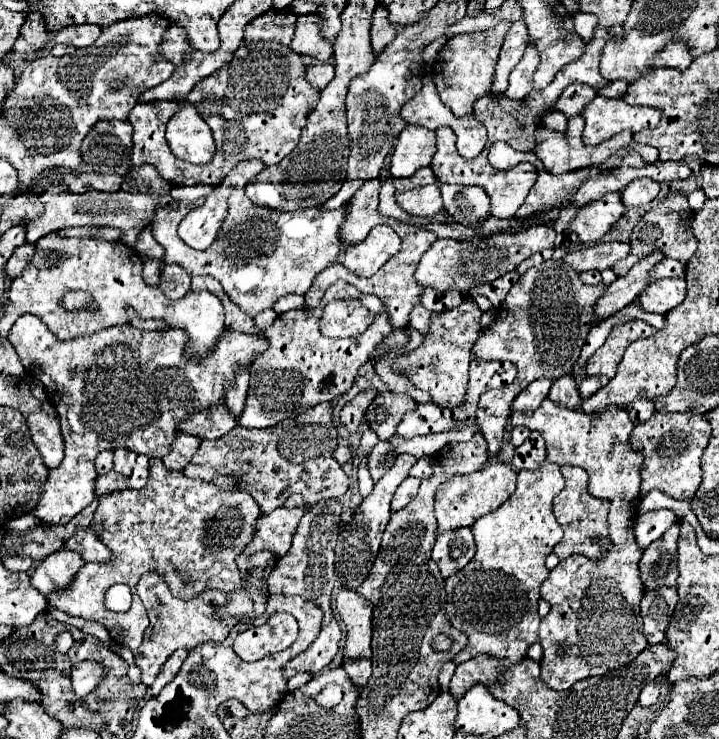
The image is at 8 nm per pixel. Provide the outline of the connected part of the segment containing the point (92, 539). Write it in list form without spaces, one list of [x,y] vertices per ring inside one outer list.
[[[89,525],[89,527],[83,527],[79,529],[67,543],[65,547],[77,551],[83,555],[85,561],[109,561],[111,559],[111,551],[103,545],[101,539],[97,539],[99,533]]]

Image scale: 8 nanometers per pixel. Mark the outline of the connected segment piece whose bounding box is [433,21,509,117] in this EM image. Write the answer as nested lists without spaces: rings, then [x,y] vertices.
[[[499,21],[495,29],[477,31],[477,33],[463,33],[451,37],[443,49],[437,53],[435,61],[435,87],[443,103],[453,111],[455,117],[469,115],[473,111],[473,103],[491,91],[493,71],[499,57],[499,49],[503,45],[505,31],[509,29],[509,21]]]

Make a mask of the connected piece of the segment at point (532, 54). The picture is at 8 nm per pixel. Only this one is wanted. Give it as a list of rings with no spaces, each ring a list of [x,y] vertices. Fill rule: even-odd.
[[[531,41],[527,45],[521,61],[515,65],[515,69],[509,75],[509,87],[505,91],[505,95],[509,99],[523,99],[529,95],[529,91],[533,89],[531,81],[533,81],[533,73],[537,69],[537,65],[539,65],[539,53]]]

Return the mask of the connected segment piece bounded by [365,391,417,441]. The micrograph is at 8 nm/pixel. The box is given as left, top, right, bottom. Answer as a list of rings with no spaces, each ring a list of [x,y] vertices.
[[[385,391],[385,393],[379,393],[373,399],[373,403],[367,407],[365,421],[369,429],[375,431],[381,441],[385,441],[395,433],[405,411],[411,411],[413,405],[417,403],[407,393]]]

